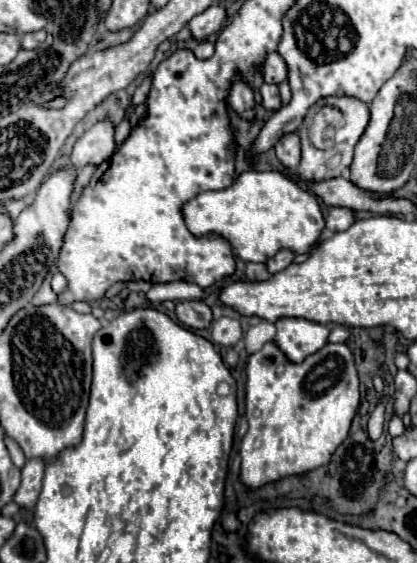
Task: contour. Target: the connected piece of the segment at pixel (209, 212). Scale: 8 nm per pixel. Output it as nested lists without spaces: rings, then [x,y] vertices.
[[[254,169],[242,171],[240,175],[234,177],[234,183],[230,187],[220,191],[204,191],[186,201],[182,207],[182,215],[192,235],[196,237],[206,237],[210,233],[220,235],[230,243],[230,247],[242,261],[254,263],[264,263],[266,259],[274,257],[282,247],[288,247],[294,253],[304,253],[310,249],[312,243],[316,243],[316,239],[324,229],[324,217],[318,199],[276,171],[254,171]]]

